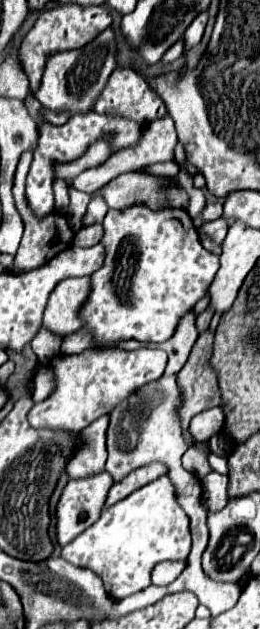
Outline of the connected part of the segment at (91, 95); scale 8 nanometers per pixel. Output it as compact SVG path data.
M109 27L97 39L93 39L91 43L87 43L81 49L49 55L47 63L45 63L45 73L43 73L41 85L33 95L47 109L53 109L53 111L69 109L73 115L87 113L93 109L93 101L105 87L105 83L115 67L117 67L117 41L115 41L113 29Z

